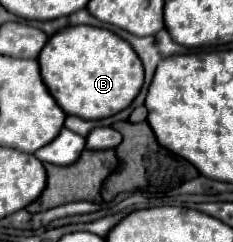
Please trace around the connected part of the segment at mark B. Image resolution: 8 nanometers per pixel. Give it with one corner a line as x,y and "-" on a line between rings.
67,26
53,34
39,54
39,68
49,94
63,112
85,120
121,112
143,86
143,64
135,50
117,34
95,26

